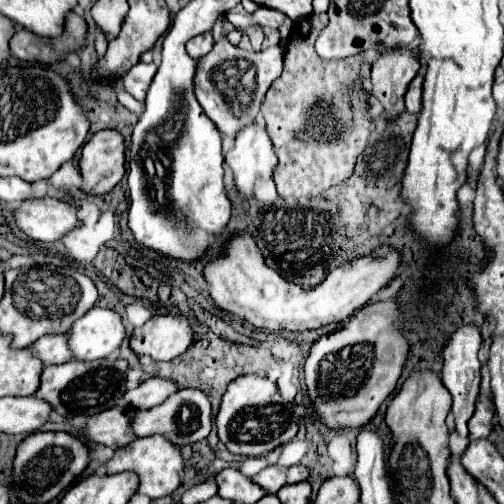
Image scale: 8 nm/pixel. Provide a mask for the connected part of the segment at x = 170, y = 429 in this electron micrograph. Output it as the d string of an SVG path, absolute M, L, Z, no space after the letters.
M183 388L183 390L177 390L175 394L171 394L165 400L165 404L157 404L151 410L133 412L131 414L131 428L133 428L135 436L161 434L169 442L173 442L177 448L187 446L187 444L195 444L195 442L207 438L211 432L211 404L201 390Z

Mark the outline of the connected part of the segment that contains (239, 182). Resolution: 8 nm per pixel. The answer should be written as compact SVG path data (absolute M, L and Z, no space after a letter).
M261 113L251 126L243 128L235 146L227 152L225 162L233 170L235 188L243 198L253 198L253 188L259 178L273 178L277 156L267 136L266 122Z

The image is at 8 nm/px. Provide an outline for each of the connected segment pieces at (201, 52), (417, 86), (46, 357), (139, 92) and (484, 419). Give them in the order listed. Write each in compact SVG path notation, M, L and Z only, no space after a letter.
M203 32L203 34L199 34L199 36L195 36L195 38L191 38L189 42L187 42L187 54L191 56L191 58L201 58L201 56L205 56L209 50L213 48L213 38L211 38L211 32Z
M417 74L405 94L405 108L409 114L417 114L421 110L421 92L423 92L423 74Z
M67 334L43 336L35 344L31 344L31 352L35 352L35 356L39 356L45 366L65 364L71 360L71 350L67 348Z
M139 62L139 64L135 64L135 66L121 78L123 88L125 88L135 100L145 102L147 88L149 88L155 72L157 72L157 66L155 66L155 64L143 64L143 62Z
M479 396L477 400L477 410L473 414L473 418L469 420L469 438L477 440L477 438L487 438L493 430L493 416L495 412L491 410L491 402L485 396Z

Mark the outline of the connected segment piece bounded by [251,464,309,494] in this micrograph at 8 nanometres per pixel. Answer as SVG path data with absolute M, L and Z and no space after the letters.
M303 464L299 466L291 466L291 468L281 468L281 466L267 466L263 468L259 474L255 474L251 480L255 484L259 484L261 488L265 488L267 494L277 494L281 486L287 484L285 472L309 472Z

